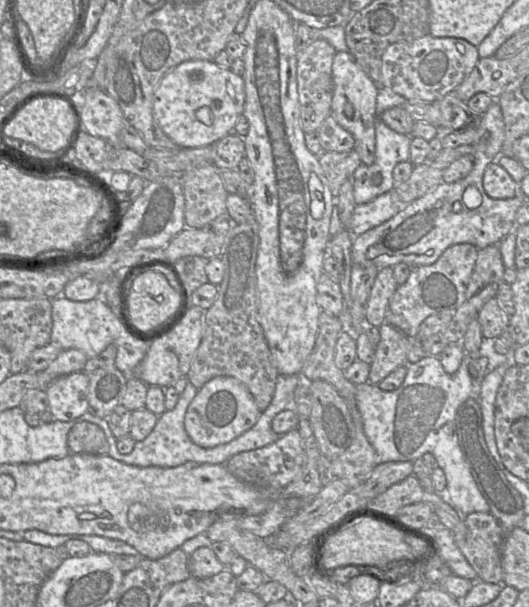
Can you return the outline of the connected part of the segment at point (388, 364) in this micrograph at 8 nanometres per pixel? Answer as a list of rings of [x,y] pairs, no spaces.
[[[387,324],[380,327],[381,340],[376,348],[375,358],[370,365],[369,382],[379,384],[398,367],[407,365],[407,354],[413,340]]]

